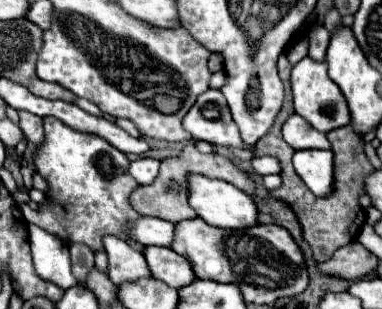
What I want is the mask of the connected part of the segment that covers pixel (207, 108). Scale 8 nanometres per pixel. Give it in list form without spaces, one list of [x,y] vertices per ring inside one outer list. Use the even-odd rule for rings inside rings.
[[[206,90],[184,118],[184,128],[194,140],[206,140],[214,146],[238,146],[255,157],[255,146],[244,146],[238,126],[232,120],[226,98],[220,90]]]

